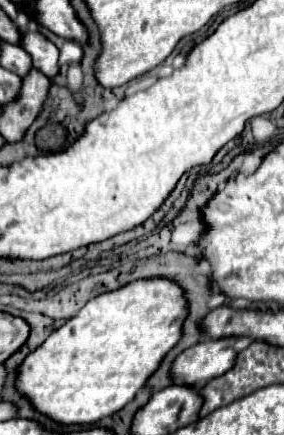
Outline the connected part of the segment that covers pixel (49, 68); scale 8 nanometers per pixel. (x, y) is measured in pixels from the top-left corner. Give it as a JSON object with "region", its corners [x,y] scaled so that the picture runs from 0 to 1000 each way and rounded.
{"region":[[[63,62],[63,71],[77,71],[77,113],[99,117],[99,126],[113,131],[113,149],[127,159],[141,159],[155,172],[190,177],[204,168],[204,113],[183,94],[169,94],[141,71],[85,71],[77,62]]]}

